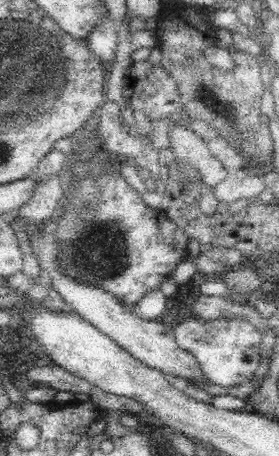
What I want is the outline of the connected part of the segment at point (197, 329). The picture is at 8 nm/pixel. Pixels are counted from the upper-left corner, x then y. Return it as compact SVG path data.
M187 319L175 327L174 338L177 345L195 356L202 374L208 383L231 387L251 381L253 372L260 362L259 345L262 332L247 320L217 319L205 322L201 319Z

